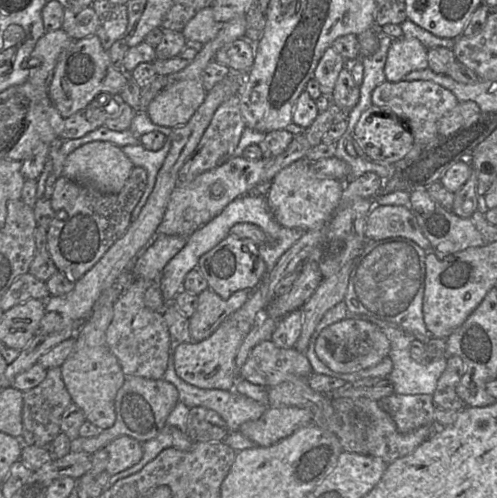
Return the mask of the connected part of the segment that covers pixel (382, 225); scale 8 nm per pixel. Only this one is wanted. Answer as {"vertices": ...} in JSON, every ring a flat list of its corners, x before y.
{"vertices":[[374,205,367,217,365,236,367,241,404,237,432,251,409,206]]}

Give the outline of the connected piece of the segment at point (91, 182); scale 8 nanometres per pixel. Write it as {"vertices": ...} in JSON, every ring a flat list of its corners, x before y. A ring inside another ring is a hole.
{"vertices":[[93,141,78,147,66,157,62,175,102,193,112,194,124,187,133,167,119,146,107,141]]}

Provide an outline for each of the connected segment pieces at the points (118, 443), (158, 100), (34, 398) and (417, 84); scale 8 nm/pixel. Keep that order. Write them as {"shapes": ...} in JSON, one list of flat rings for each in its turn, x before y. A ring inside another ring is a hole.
{"shapes":[[[120,436,105,446,109,454,106,472,112,476,135,464,143,457,142,443,129,436]],[[245,16,237,17,222,23,216,36,199,45,193,61,179,72,168,76,168,84,154,97,147,107,146,113,150,120,159,126,175,128,186,124,205,99,206,91,202,85,202,73,208,63,214,59,216,52,225,44,243,38,246,30]],[[61,367,49,368,45,379,39,385,23,392,21,435,23,445,49,446,61,433,61,418,71,403,71,396,61,376]],[[385,80,373,90,371,101,376,106,390,108,399,117,408,121,416,146,425,146,433,140,438,135,438,120,458,104,457,98,451,91,429,80,398,82]]]}

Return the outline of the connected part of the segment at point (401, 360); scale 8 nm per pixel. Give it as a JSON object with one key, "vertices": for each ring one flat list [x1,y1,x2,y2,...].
{"vertices":[[367,318,377,324,390,342,388,357,393,368,388,379,394,393,403,395,430,394,436,389,438,379,447,366,447,356,433,359,428,364,419,364,410,356,410,344,415,339,398,326,375,318]]}

